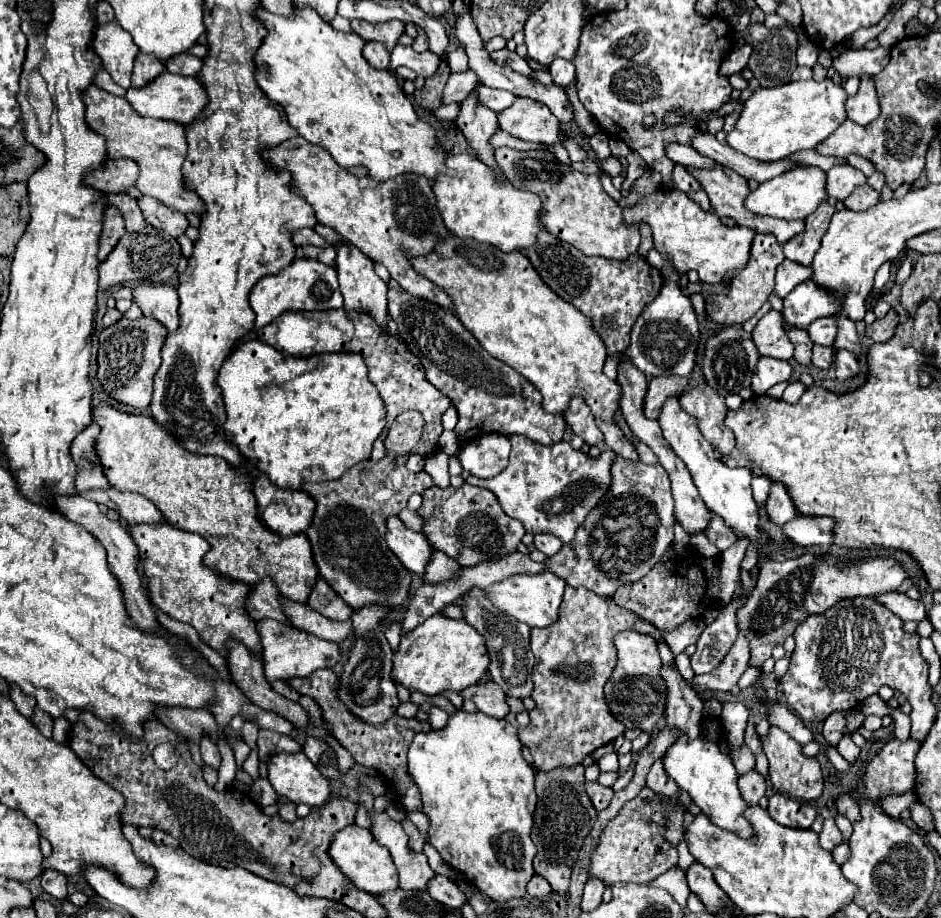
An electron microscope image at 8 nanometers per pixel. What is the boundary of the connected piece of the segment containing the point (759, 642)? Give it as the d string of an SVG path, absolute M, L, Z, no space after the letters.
M805 552L789 560L767 562L759 570L757 586L747 602L737 610L739 632L749 638L751 660L749 664L761 666L777 644L795 632L795 628L811 614L821 614L843 598L879 596L895 592L909 578L907 570L891 556L863 556L849 558L831 552L813 554Z

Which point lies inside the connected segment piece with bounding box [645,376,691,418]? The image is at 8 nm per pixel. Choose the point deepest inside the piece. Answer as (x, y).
(660, 389)

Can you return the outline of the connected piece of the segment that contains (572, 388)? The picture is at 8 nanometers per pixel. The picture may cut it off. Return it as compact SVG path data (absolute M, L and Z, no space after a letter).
M449 236L447 240L443 240L443 244L437 244L433 254L419 256L411 262L419 274L427 276L427 280L437 284L451 296L455 314L459 314L463 326L473 332L473 336L491 356L509 364L523 378L535 384L535 388L539 388L543 396L543 410L563 416L571 400L575 396L581 396L593 410L593 416L607 424L617 424L615 414L621 410L619 400L623 394L621 384L607 378L603 372L603 364L607 360L607 346L603 344L603 338L593 328L591 320L587 320L587 316L577 312L577 308L571 308L571 304L567 304L561 296L547 288L547 284L543 284L523 252L503 252L491 244Z

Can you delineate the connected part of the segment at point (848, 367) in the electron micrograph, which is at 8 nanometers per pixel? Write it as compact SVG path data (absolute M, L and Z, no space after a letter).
M839 350L839 354L835 356L835 372L837 372L839 382L847 382L855 378L861 372L861 368L849 350Z

